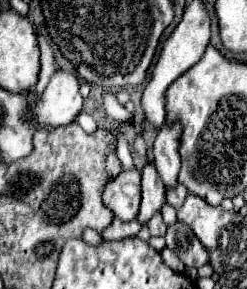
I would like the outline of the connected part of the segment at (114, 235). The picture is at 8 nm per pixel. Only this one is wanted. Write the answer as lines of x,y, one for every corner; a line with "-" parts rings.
114,218
114,222
102,232
102,238
104,240
122,240
122,238
130,238
130,236
136,236
140,232
142,224
138,220
132,220
132,222
122,222
118,218

